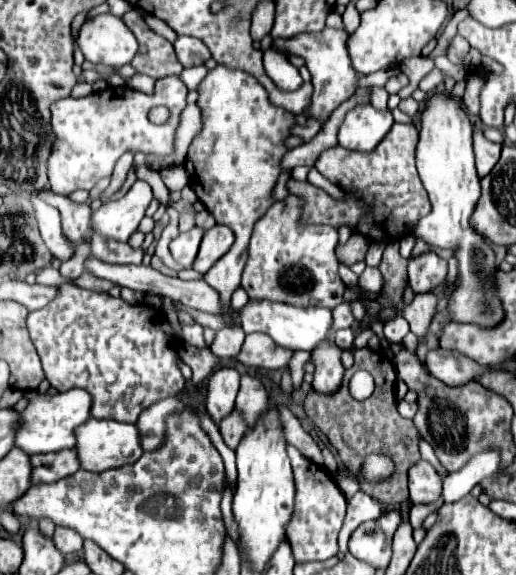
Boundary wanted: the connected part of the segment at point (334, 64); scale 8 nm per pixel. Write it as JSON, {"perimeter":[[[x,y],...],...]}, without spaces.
{"perimeter":[[[324,27],[318,33],[298,33],[296,37],[290,39],[274,39],[274,47],[282,53],[288,55],[300,55],[306,61],[306,67],[312,75],[312,101],[308,105],[308,109],[304,111],[306,117],[314,117],[318,121],[324,121],[330,117],[330,113],[348,97],[354,95],[354,91],[358,89],[358,81],[362,79],[360,73],[356,73],[352,69],[352,61],[348,55],[348,33],[344,29],[332,29],[332,27]]]}

